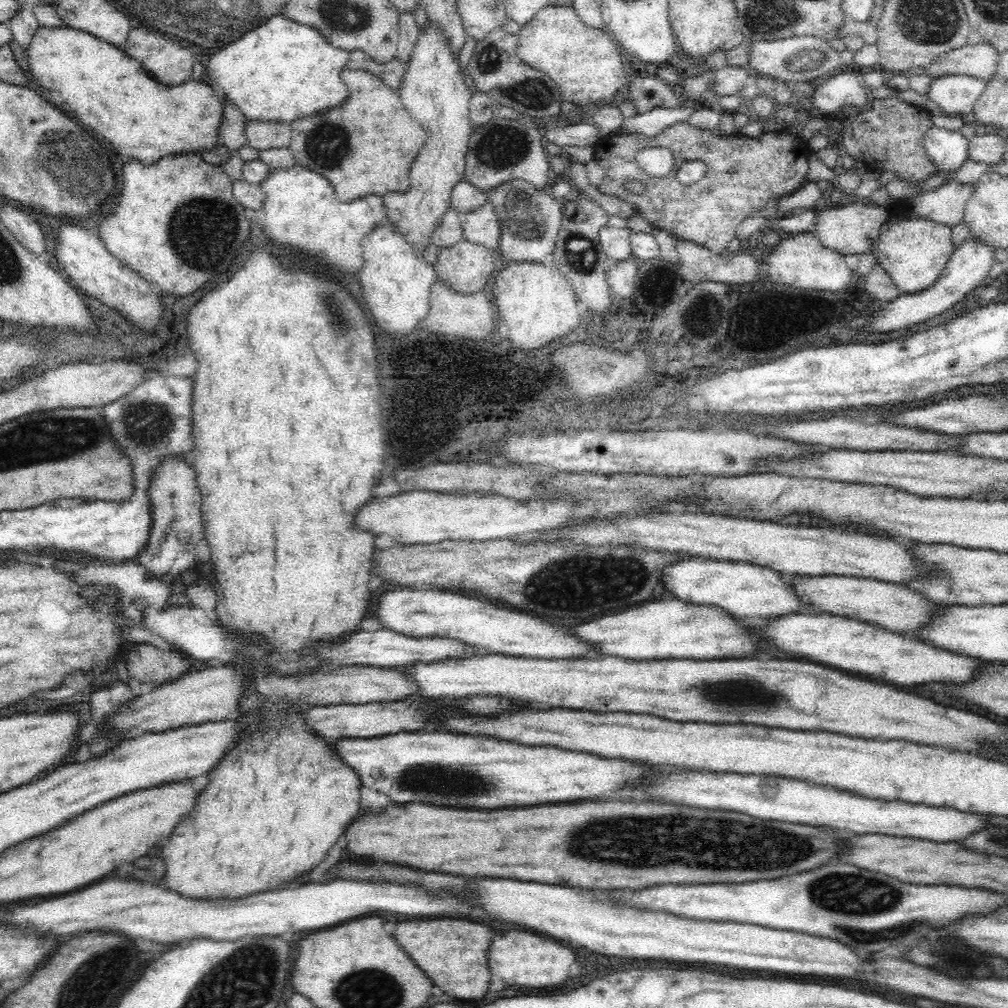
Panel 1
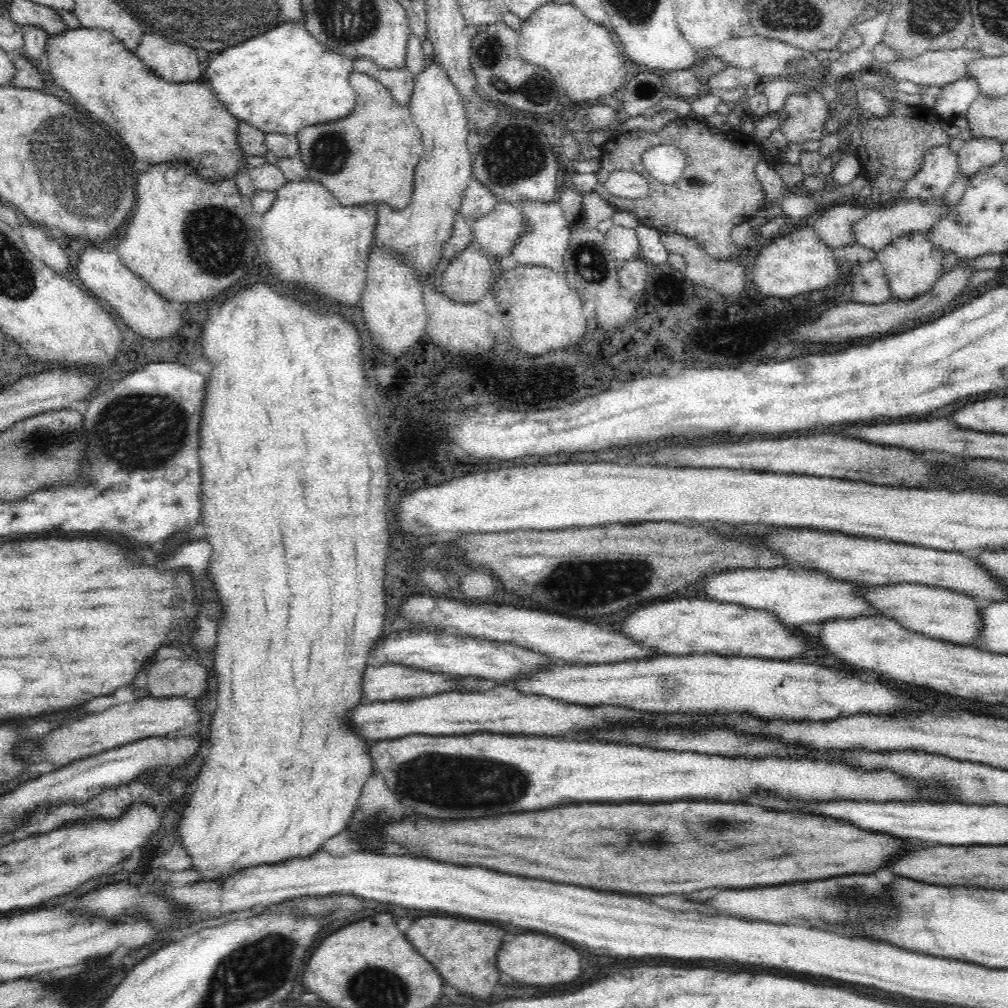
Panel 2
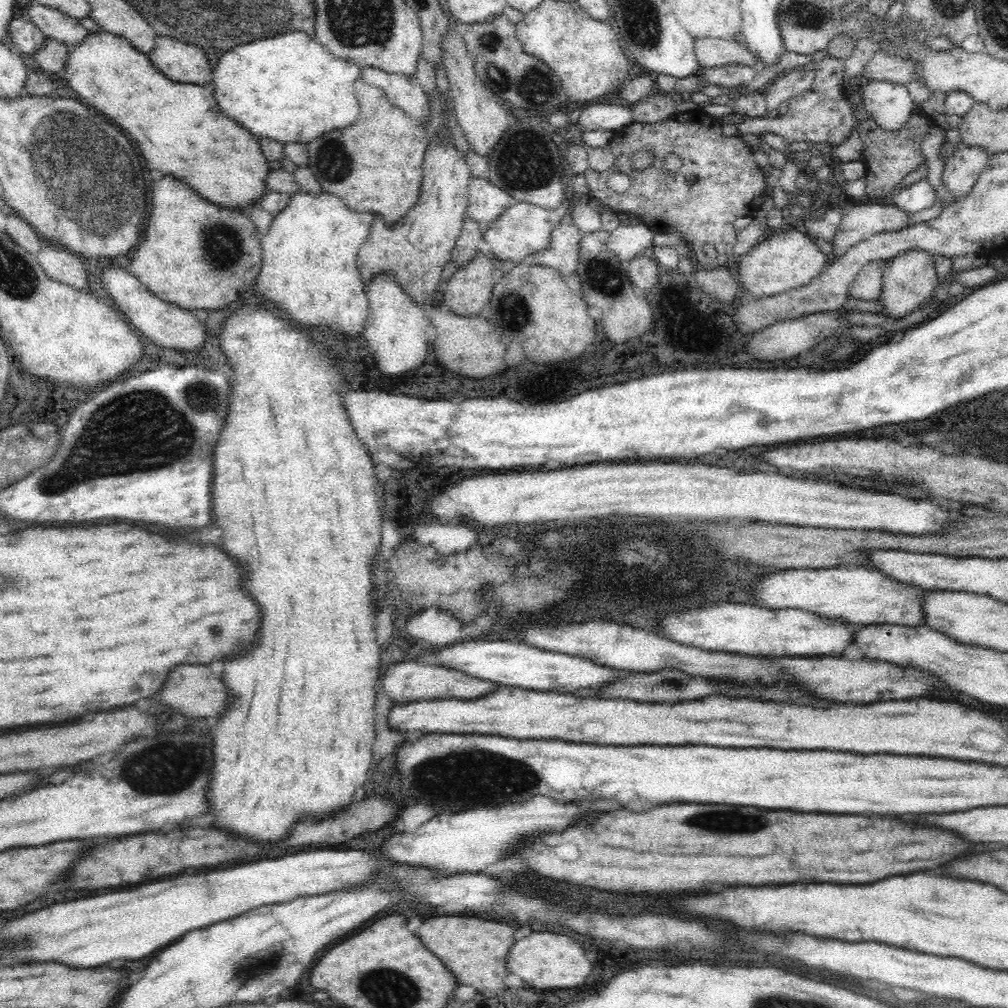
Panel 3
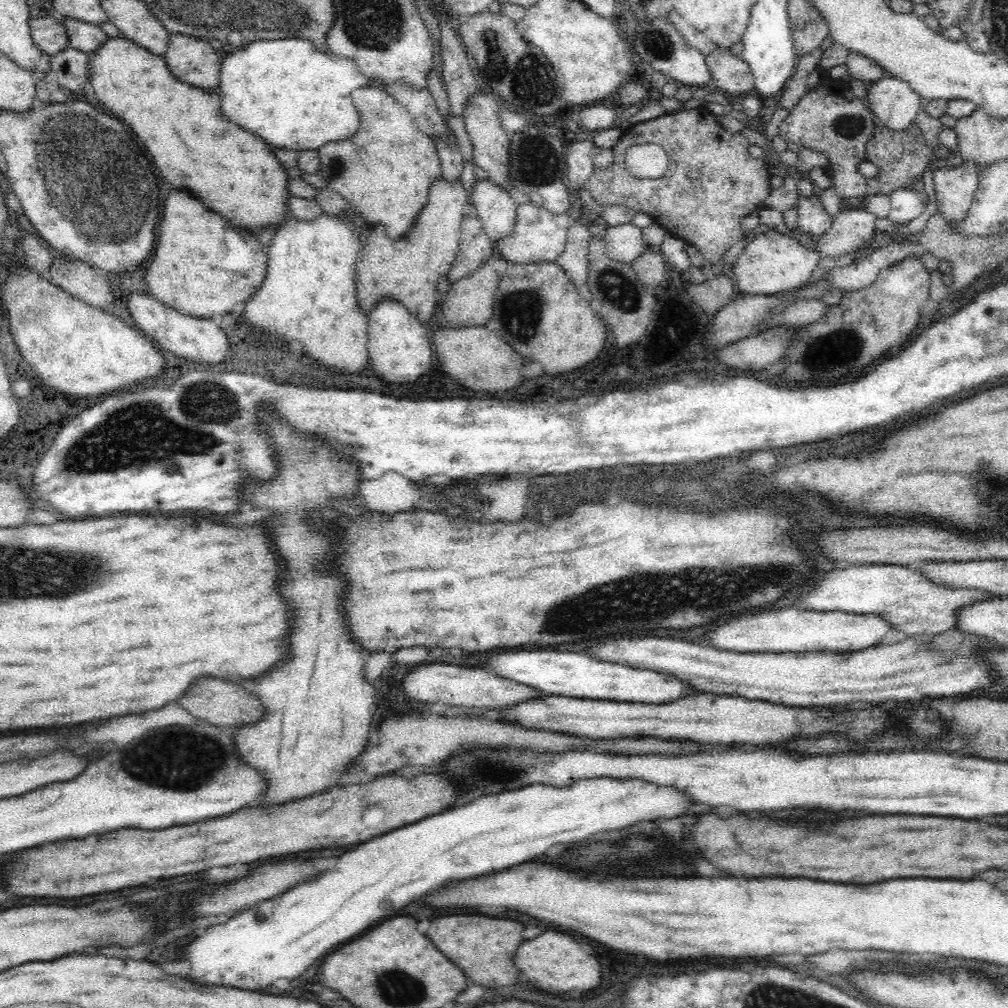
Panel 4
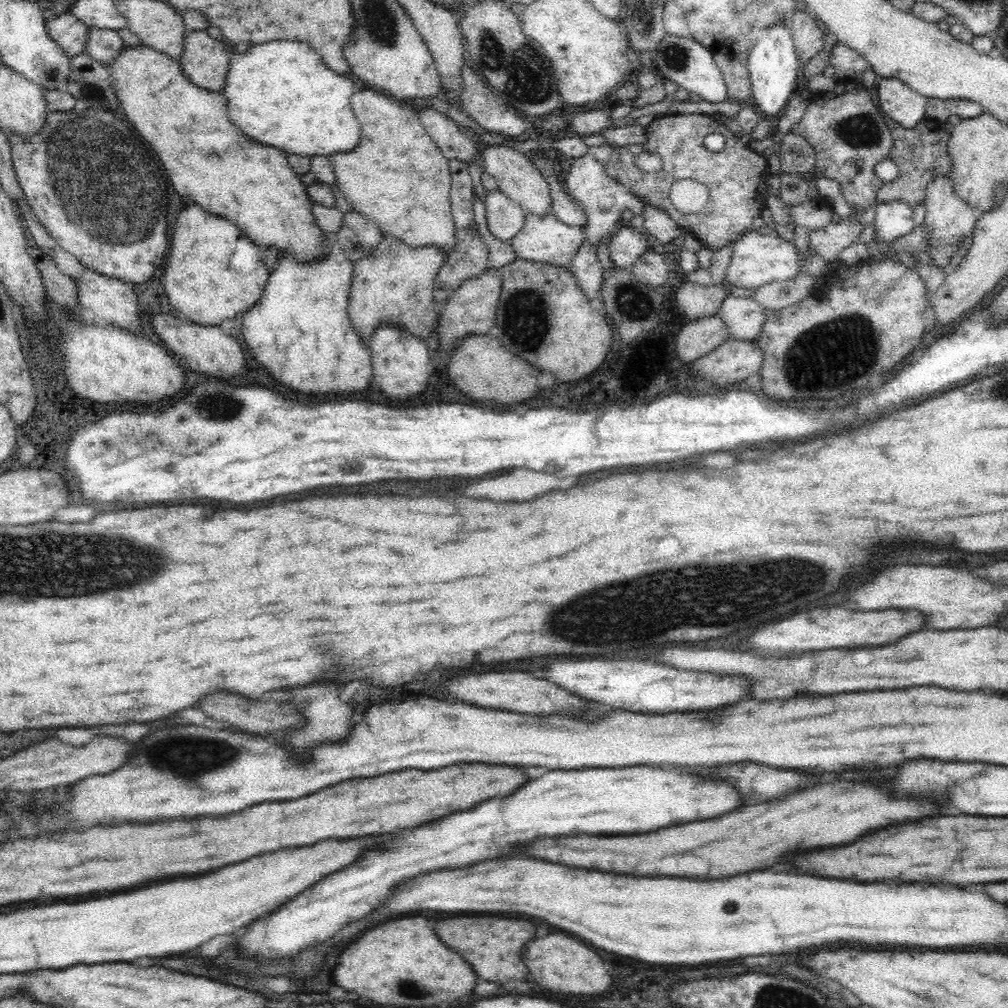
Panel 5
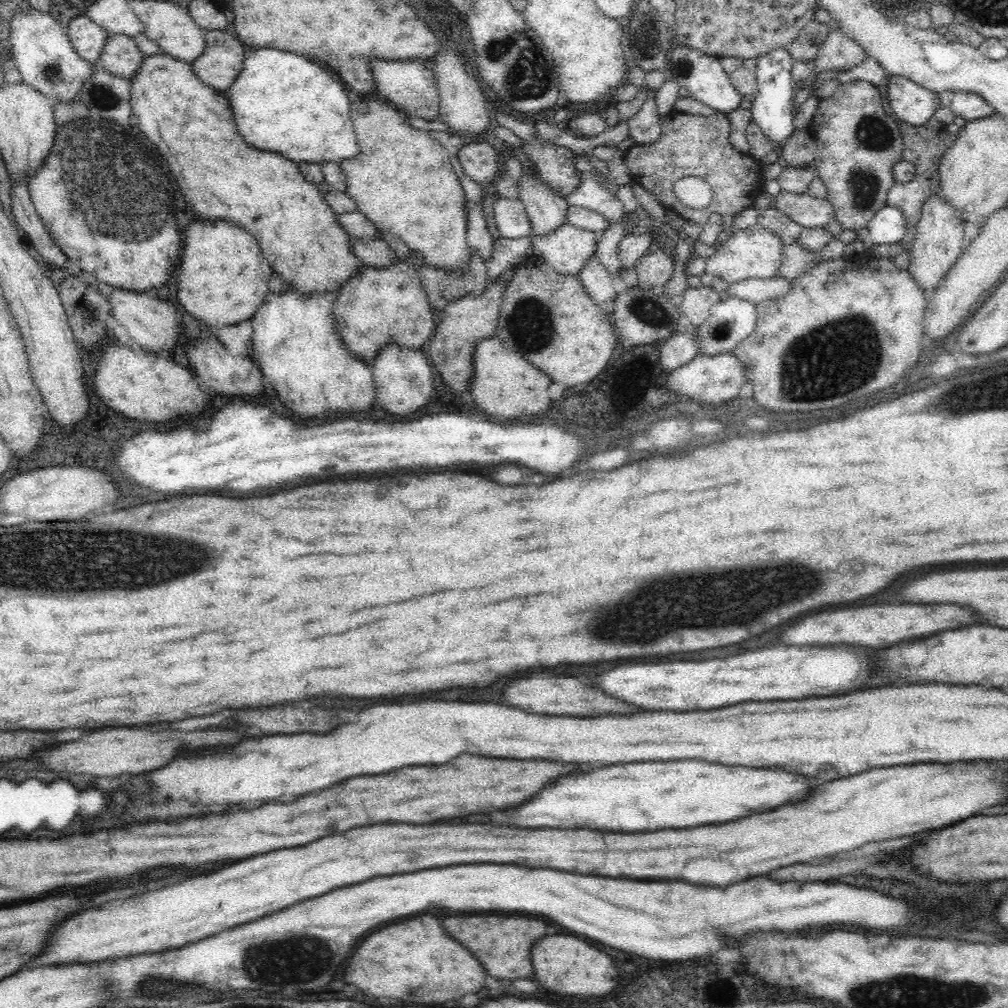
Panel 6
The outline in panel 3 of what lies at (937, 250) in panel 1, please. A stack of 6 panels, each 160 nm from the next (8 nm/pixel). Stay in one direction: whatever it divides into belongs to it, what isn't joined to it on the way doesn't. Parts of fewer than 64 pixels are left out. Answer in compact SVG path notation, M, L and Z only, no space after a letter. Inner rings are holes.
M920 248L900 252L896 256L886 259L882 273L882 292L879 301L884 306L883 314L888 318L902 318L914 312L920 304L930 298L939 282L933 254Z

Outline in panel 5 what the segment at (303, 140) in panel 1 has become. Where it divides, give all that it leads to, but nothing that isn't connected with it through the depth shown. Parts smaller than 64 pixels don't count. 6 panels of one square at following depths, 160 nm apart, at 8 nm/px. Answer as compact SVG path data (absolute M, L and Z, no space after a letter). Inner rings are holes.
M371 89L352 94L352 108L361 128L360 140L348 152L328 154L339 190L351 208L370 218L379 229L411 247L438 246L451 253L456 246L456 230L450 208L451 174L448 159L438 145L430 139L424 127L417 122L415 107L411 103L388 98Z

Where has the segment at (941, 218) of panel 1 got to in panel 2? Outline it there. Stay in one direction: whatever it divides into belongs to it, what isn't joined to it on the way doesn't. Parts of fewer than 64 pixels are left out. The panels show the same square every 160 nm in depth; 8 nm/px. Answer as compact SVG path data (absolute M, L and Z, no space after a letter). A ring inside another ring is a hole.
M944 196L940 198L930 198L930 200L919 200L919 198L908 198L908 200L900 200L891 208L882 210L871 210L866 213L864 218L858 221L854 226L853 239L854 242L870 248L875 253L882 250L886 243L892 242L894 238L898 238L900 234L908 234L908 232L929 232L936 222L940 222L952 208L947 206L948 201Z

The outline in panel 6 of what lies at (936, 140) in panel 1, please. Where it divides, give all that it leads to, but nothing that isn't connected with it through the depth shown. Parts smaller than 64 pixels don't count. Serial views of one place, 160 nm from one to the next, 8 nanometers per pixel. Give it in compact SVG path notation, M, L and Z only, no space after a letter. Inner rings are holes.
M884 204L877 210L867 227L867 240L873 245L898 243L904 238L908 228L903 212L891 204Z

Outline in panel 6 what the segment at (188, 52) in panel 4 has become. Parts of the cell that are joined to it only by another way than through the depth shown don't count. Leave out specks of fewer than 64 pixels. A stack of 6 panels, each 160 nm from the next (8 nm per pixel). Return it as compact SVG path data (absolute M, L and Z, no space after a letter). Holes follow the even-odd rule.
M204 29L204 50L190 66L204 85L225 92L240 74L245 51L232 31Z

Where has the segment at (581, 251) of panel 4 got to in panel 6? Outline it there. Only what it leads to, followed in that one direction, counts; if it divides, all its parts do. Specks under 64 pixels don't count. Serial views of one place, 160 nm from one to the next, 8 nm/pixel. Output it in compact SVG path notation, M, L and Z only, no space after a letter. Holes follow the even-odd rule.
M592 254L584 262L584 266L576 278L597 305L604 304L608 300L614 301L616 298L616 291L612 285L612 275L595 254Z

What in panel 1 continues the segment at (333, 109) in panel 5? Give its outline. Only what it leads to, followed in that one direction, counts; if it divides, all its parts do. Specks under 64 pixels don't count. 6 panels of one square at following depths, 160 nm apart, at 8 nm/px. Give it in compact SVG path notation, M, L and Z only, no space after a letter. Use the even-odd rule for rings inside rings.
M278 14L212 54L205 62L205 73L247 119L290 123L348 98L340 75L348 56L349 50L332 46L313 26Z

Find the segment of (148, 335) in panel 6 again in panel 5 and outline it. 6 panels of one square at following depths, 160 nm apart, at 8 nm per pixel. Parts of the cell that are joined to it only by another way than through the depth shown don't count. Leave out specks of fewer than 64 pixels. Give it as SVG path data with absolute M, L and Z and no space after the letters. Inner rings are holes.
M86 268L79 277L72 277L72 280L76 283L76 298L78 299L79 308L88 310L84 320L90 320L94 315L103 324L112 324L118 328L139 334L138 298L134 294L134 290L130 288L134 285L125 280L110 278Z

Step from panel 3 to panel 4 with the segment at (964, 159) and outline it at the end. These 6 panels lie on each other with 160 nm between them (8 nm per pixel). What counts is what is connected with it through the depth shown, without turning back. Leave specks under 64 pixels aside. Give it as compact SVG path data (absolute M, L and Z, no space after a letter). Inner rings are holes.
M971 160L933 171L934 190L939 212L948 223L964 220L979 184L979 167Z

